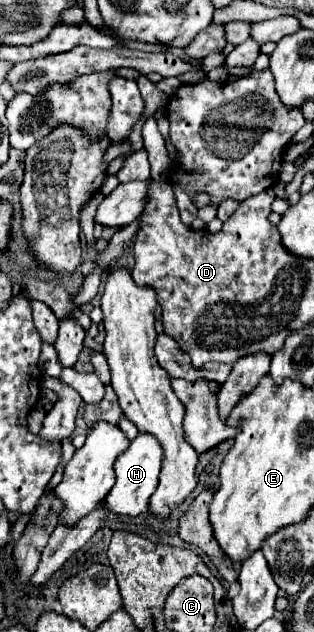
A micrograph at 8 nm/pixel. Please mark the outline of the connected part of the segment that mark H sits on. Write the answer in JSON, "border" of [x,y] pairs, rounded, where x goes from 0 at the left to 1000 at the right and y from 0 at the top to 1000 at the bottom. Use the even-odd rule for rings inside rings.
{"border":[[[446,684],[414,699],[408,712],[389,715],[382,725],[369,728],[369,766],[344,778],[344,788],[338,788],[350,810],[401,813],[401,816],[439,816],[439,813],[465,810],[478,785],[490,782],[503,759],[510,759],[516,731],[522,731],[522,712],[516,712],[510,699],[497,696],[497,690],[471,687],[471,684]]]}

